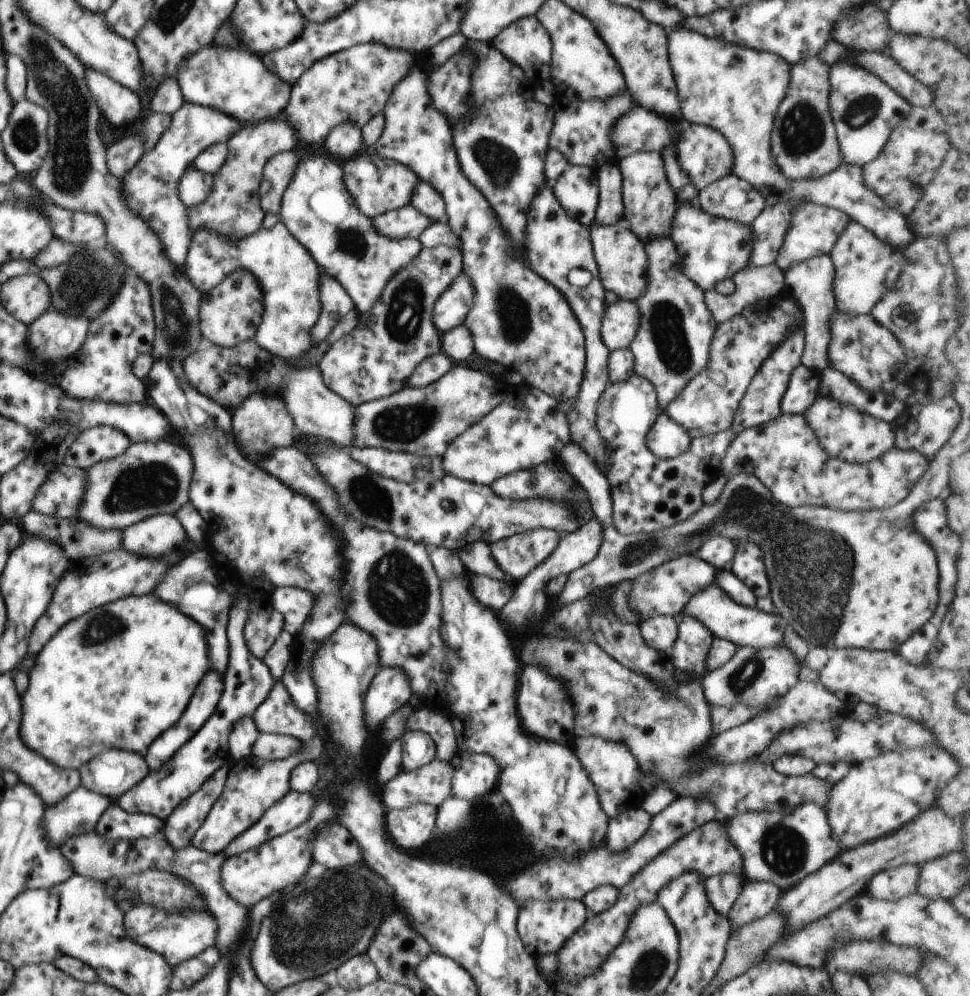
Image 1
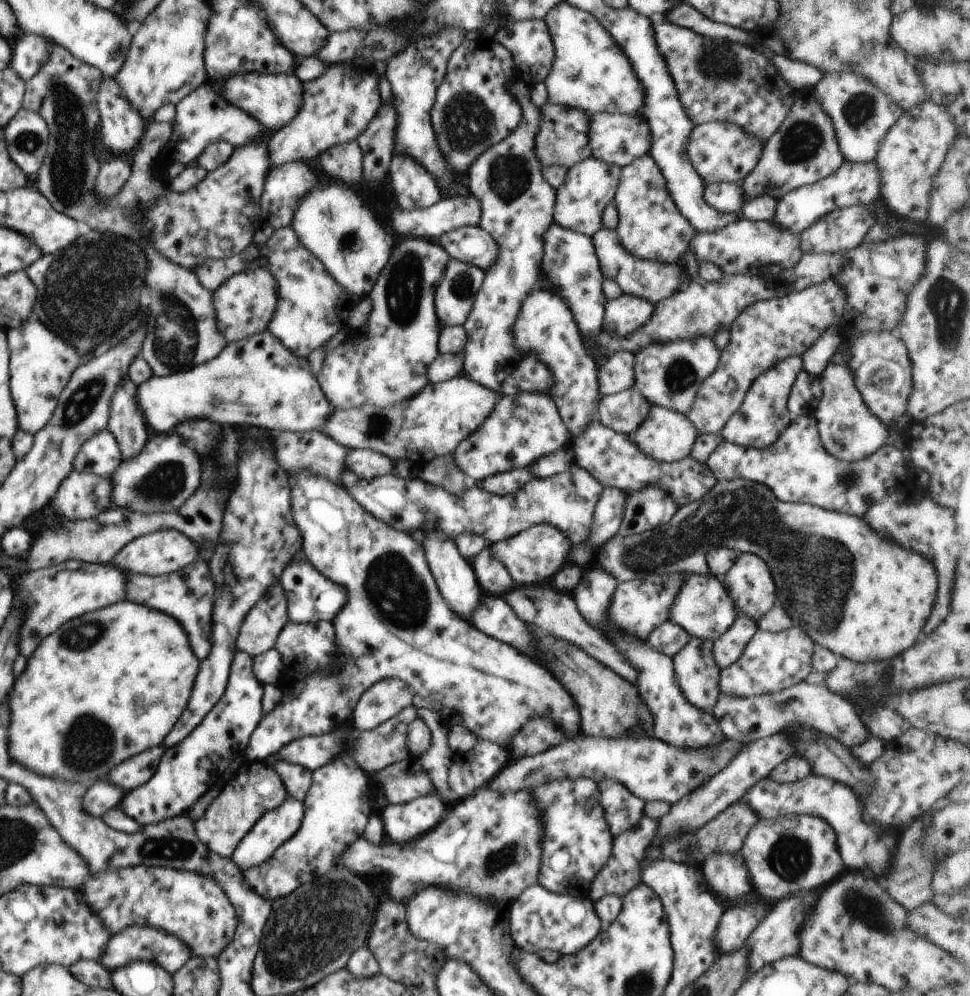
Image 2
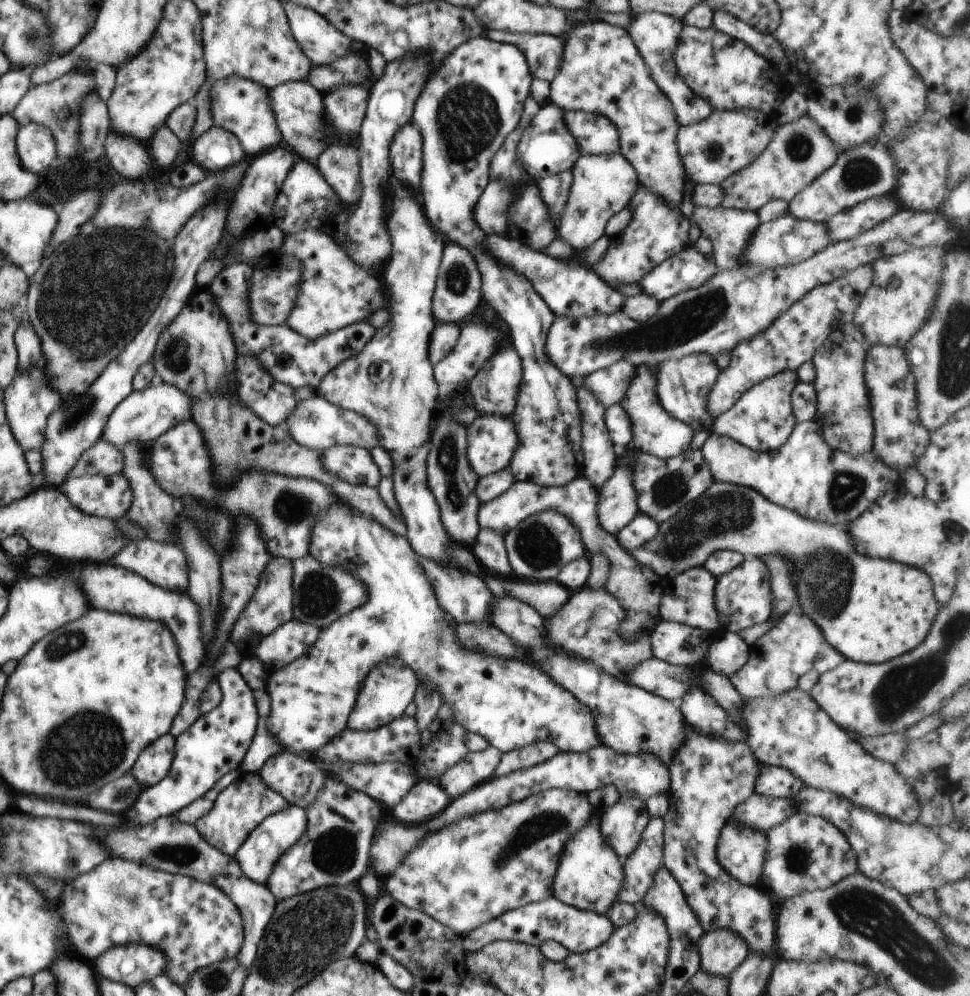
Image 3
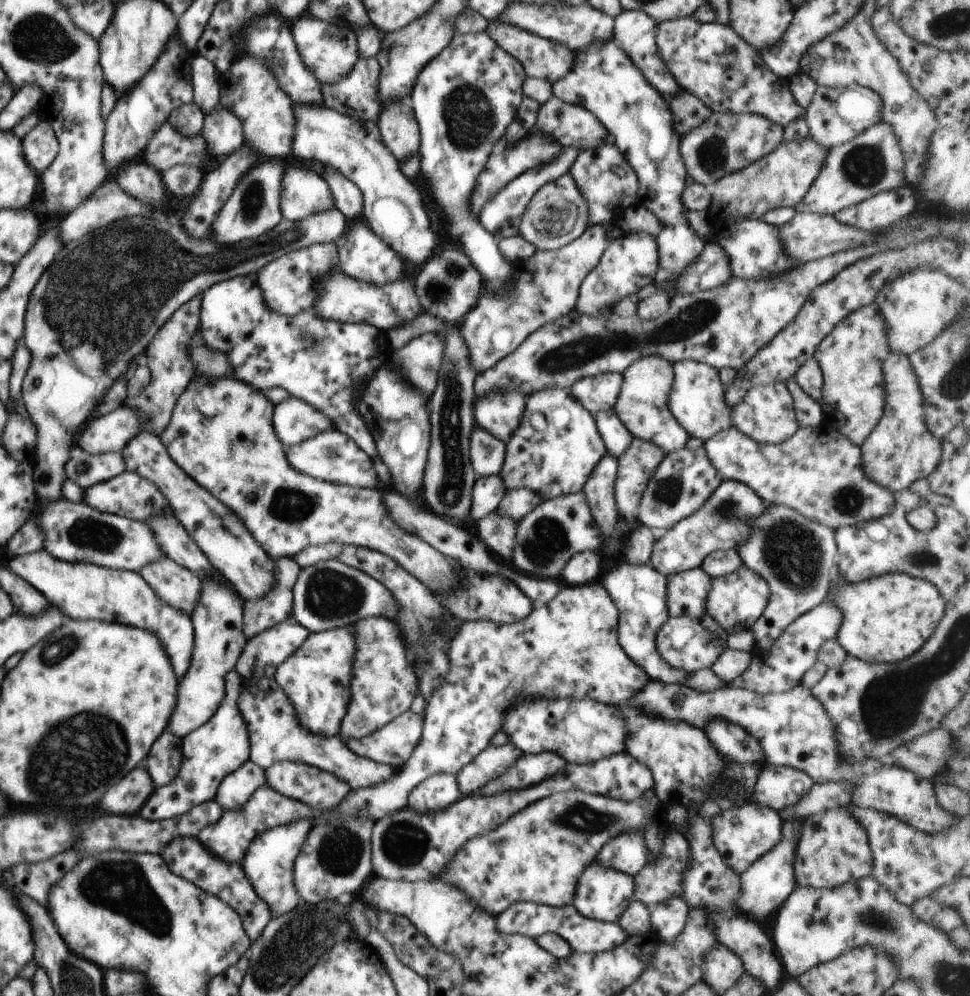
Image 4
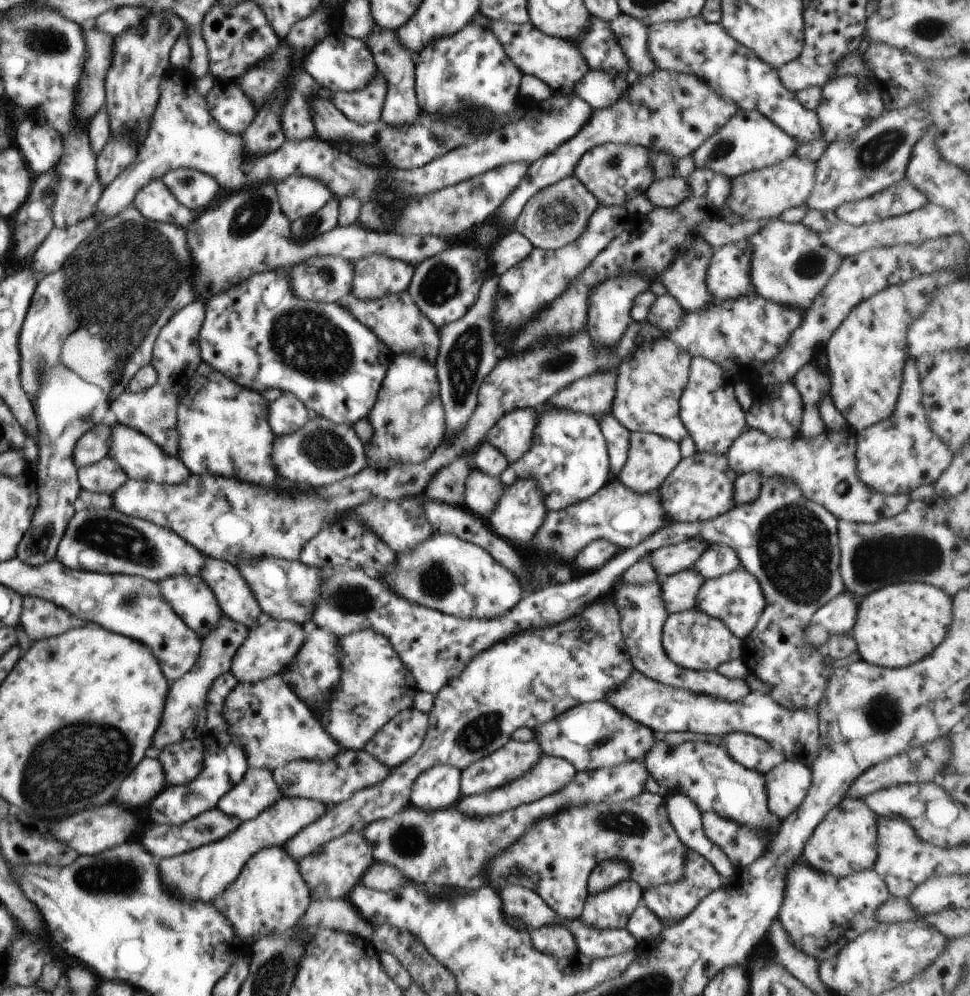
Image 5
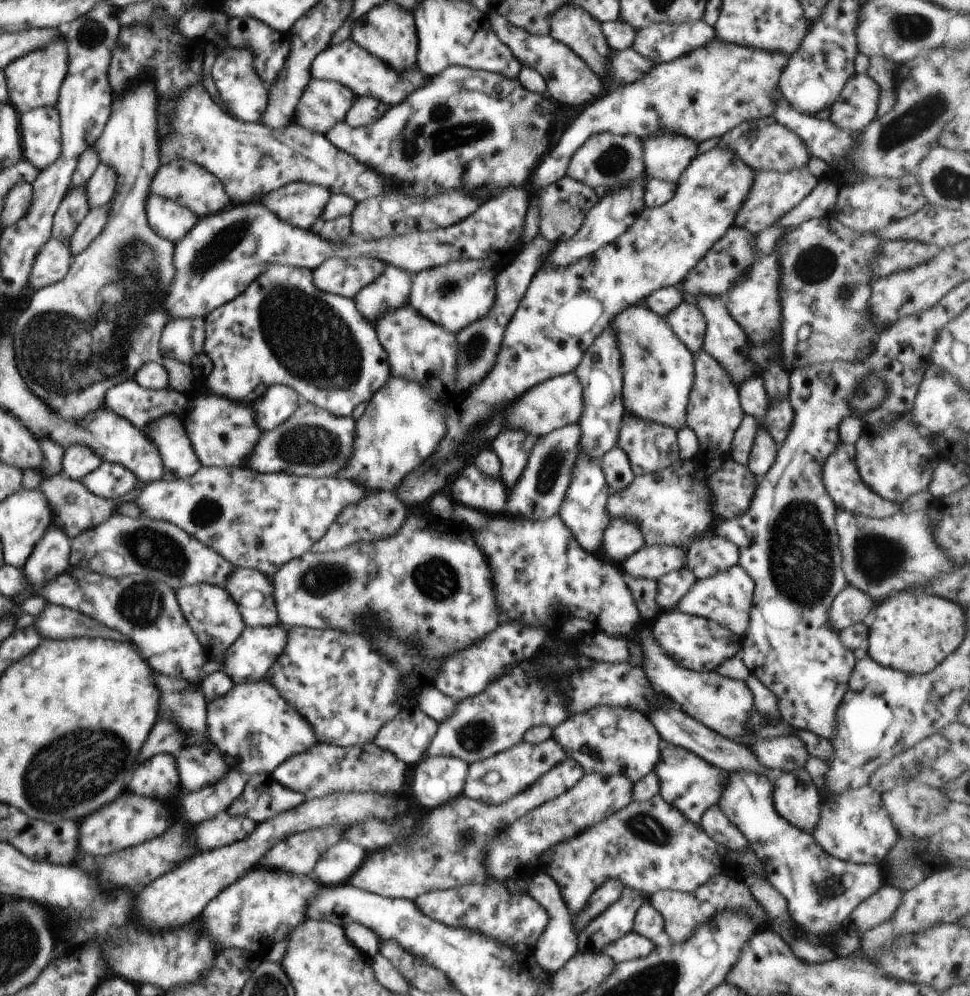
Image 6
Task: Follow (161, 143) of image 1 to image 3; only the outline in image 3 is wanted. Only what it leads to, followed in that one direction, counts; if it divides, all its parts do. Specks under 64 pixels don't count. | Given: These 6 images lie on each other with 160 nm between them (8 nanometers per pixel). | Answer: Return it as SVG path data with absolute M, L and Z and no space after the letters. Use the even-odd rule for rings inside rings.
M230 75L214 82L210 96L214 124L232 131L245 155L255 157L283 144L280 129L274 120L269 90L265 86L238 75Z

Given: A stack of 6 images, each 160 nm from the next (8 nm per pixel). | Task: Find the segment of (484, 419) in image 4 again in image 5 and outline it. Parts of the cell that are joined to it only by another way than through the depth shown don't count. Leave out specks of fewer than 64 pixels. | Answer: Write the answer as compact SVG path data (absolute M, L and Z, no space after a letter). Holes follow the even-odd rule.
M514 410L506 414L486 436L486 441L506 456L507 462L516 462L532 446L536 428L536 410Z

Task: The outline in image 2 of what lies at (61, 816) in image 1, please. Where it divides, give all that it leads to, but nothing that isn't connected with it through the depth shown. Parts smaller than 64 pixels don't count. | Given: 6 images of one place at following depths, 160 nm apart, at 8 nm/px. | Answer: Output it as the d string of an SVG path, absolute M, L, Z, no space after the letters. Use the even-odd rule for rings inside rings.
M100 779L87 789L82 804L90 816L101 817L108 809L119 807L126 793L108 779Z

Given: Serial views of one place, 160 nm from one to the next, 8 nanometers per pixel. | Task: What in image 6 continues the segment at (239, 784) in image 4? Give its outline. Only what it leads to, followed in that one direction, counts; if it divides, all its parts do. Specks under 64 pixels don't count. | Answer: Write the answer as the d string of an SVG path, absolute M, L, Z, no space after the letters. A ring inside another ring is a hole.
M254 774L247 776L246 780L242 795L228 806L226 812L229 816L246 816L260 823L307 801L302 794L275 782L271 774Z

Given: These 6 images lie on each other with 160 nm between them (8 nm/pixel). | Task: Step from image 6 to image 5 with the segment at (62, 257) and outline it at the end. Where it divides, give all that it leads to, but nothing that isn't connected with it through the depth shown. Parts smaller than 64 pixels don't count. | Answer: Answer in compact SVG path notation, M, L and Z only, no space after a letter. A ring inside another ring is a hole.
M94 213L68 228L54 226L32 258L31 266L38 274L38 280L50 272L58 272L64 266L66 258L78 248L78 244L83 243L99 226L100 220Z

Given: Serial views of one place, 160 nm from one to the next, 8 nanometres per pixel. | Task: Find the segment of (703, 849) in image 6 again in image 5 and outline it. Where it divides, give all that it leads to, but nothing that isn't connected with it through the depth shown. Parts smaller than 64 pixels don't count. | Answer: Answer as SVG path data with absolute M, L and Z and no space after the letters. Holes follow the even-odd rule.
M643 791L639 796L627 802L588 802L584 806L570 806L554 812L552 816L544 816L530 826L520 840L508 846L498 857L494 856L486 866L488 887L498 893L506 886L524 886L540 896L553 912L562 918L580 918L586 900L587 883L590 872L604 860L624 860L630 866L630 880L636 882L642 889L674 884L684 876L684 862L688 848L676 836L672 824L668 820L664 796Z

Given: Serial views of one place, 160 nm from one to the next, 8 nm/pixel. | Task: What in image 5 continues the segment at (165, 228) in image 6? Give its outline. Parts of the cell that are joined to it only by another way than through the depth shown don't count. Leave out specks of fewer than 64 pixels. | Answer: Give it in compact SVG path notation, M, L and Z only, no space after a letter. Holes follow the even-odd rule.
M162 179L152 180L144 188L140 188L132 204L152 223L176 224L182 226L184 230L188 230L197 216L197 212L190 211L178 202Z

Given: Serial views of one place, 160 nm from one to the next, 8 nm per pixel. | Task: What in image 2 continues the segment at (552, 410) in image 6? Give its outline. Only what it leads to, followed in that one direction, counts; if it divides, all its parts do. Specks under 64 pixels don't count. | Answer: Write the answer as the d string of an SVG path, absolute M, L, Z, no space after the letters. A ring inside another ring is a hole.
M622 351L604 360L597 369L600 394L613 395L635 384L635 354Z

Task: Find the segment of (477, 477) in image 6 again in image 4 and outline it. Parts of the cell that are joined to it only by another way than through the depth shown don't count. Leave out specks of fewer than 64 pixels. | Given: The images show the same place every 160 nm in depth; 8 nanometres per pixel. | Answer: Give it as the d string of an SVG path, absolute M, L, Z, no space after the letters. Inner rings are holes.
M499 475L478 477L472 490L470 516L476 522L496 511L498 504L507 494L506 486Z

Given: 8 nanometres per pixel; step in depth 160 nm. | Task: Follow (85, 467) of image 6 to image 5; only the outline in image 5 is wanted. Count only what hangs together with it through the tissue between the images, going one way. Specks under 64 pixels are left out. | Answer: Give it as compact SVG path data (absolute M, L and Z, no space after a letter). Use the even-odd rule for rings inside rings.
M104 422L94 424L92 430L88 430L78 440L74 448L74 465L76 469L88 467L103 460L110 450L110 438L112 436L112 428Z

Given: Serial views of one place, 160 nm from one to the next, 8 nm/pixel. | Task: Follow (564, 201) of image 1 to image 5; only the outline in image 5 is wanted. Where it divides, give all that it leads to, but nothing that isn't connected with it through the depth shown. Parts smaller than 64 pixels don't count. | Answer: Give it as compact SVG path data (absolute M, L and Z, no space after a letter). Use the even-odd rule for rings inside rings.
M608 143L588 150L578 164L573 175L598 200L602 206L620 206L628 200L642 196L653 184L654 172L648 164L648 149L639 145Z

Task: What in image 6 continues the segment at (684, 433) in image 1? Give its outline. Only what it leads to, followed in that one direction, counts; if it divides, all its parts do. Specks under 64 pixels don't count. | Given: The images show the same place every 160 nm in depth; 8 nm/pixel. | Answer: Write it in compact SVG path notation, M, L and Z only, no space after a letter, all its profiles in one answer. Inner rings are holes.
M644 304L626 308L612 320L612 330L620 344L623 365L622 400L628 416L654 424L664 424L676 432L687 425L687 407L694 385L692 352L672 332L666 319Z

